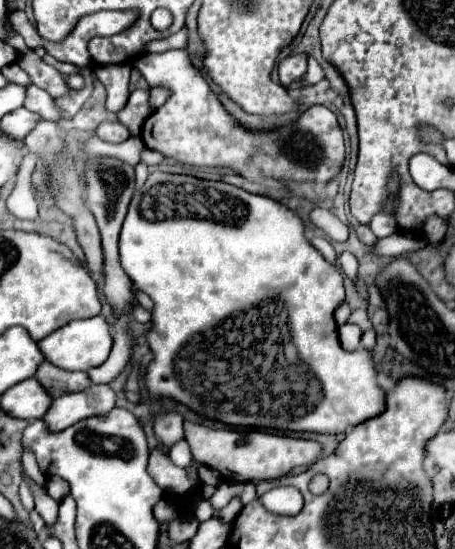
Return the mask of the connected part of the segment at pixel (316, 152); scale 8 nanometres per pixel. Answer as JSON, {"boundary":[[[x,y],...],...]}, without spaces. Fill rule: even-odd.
{"boundary":[[[175,49],[159,55],[145,55],[132,61],[131,65],[141,71],[149,87],[163,87],[171,93],[165,105],[151,113],[141,129],[143,143],[165,157],[173,157],[189,165],[233,167],[249,179],[273,177],[283,181],[317,183],[327,183],[333,179],[345,161],[341,127],[335,113],[323,105],[309,107],[299,119],[279,131],[249,133],[223,109],[201,71],[189,61],[189,54],[185,51]]]}

